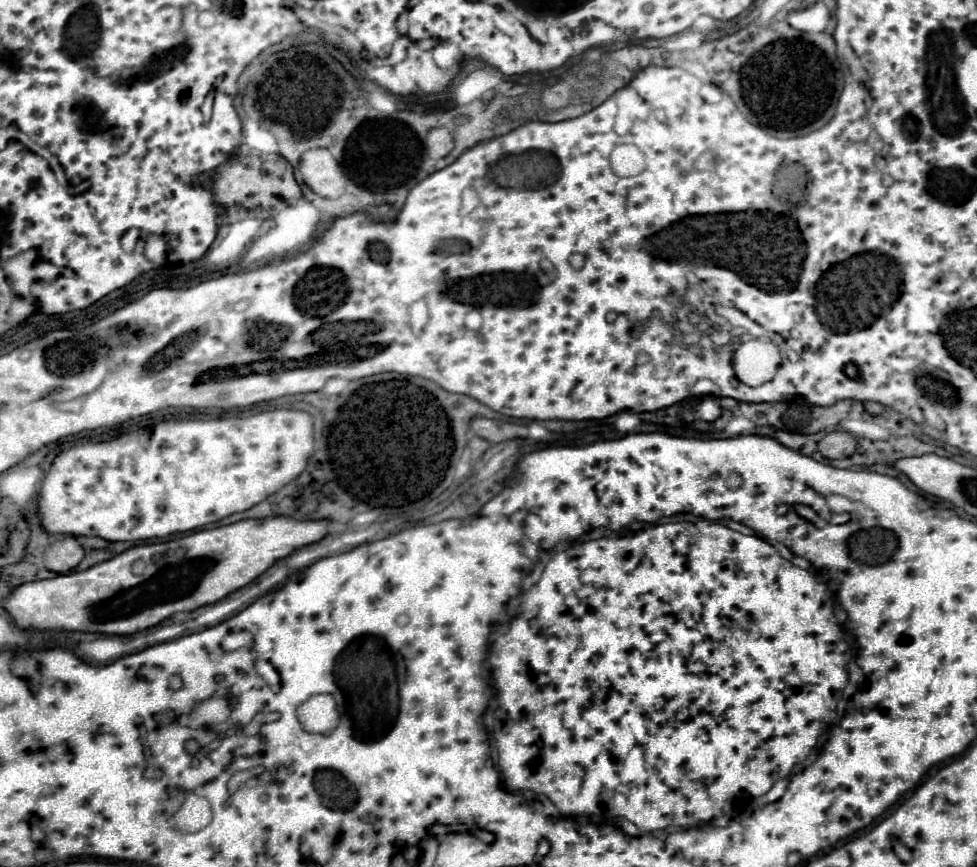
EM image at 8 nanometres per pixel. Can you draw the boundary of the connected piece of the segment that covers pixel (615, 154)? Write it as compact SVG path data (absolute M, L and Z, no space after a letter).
M618 144L610 152L610 168L616 176L638 176L646 170L646 156L636 144Z

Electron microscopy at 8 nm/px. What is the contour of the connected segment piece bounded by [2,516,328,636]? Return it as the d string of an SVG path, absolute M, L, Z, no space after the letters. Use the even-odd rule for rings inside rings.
M288 516L240 520L170 542L132 546L82 572L20 584L4 598L2 608L22 630L78 630L130 636L168 620L176 612L190 612L226 598L256 580L276 560L322 540L326 534L326 520L294 520Z

